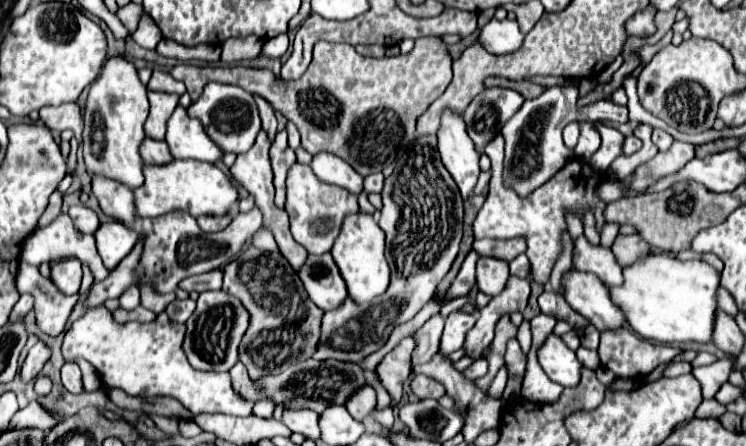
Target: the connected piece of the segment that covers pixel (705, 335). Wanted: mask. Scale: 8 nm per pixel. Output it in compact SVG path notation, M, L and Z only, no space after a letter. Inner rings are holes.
M653 252L647 258L635 262L635 266L623 268L625 282L619 288L609 288L613 302L627 314L629 326L645 340L661 344L711 344L711 332L715 328L715 314L719 312L717 290L721 286L721 274L715 272L709 264L699 260L681 262L673 254Z

